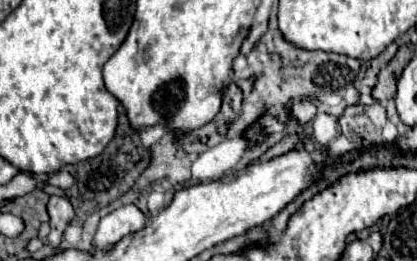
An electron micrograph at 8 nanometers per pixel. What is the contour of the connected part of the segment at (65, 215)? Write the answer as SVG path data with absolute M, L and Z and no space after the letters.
M51 195L49 203L47 203L47 213L49 213L49 225L51 225L51 233L49 233L47 239L49 239L51 245L59 245L63 229L69 225L69 221L75 215L73 207L65 197Z

